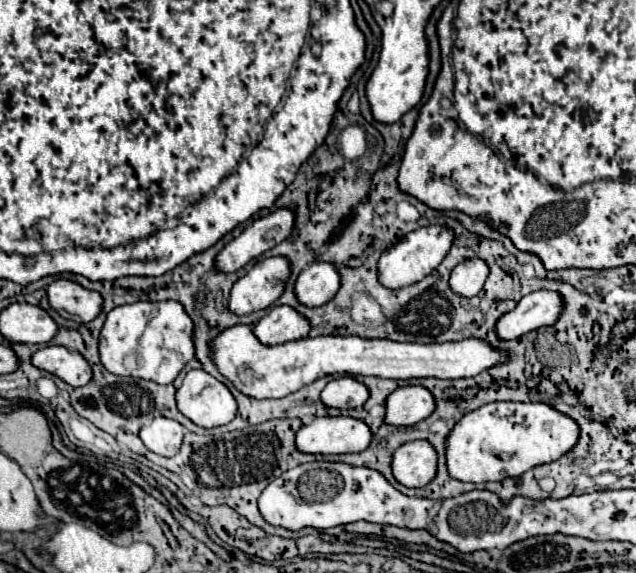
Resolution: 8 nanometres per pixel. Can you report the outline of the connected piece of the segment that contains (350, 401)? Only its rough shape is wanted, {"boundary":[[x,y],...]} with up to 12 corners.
{"boundary":[[338,377],[322,389],[330,409],[366,403],[368,389],[352,377]]}

